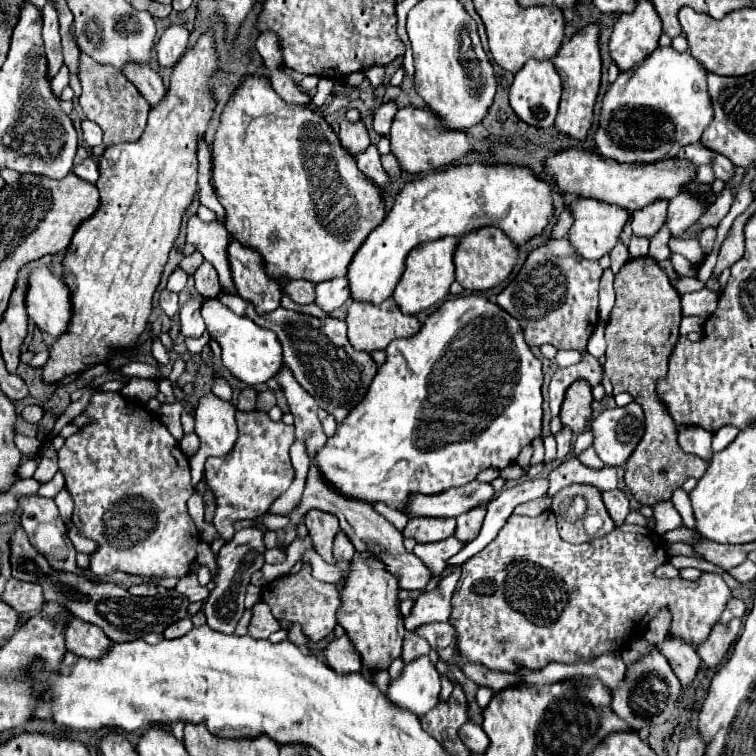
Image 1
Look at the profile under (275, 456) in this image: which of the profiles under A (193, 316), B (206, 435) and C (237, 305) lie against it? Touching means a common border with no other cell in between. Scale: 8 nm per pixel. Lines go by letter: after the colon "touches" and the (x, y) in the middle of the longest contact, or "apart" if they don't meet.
A: apart
B: touches (226, 453)
C: apart

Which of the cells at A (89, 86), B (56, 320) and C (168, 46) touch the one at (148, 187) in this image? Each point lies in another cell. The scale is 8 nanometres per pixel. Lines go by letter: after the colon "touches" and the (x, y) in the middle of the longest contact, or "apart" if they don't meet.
A: touches (139, 138)
B: touches (72, 308)
C: touches (181, 58)

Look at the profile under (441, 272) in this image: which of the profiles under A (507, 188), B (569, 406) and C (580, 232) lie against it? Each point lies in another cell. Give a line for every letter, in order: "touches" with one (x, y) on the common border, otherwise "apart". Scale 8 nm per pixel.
A: touches (414, 248)
B: apart
C: apart

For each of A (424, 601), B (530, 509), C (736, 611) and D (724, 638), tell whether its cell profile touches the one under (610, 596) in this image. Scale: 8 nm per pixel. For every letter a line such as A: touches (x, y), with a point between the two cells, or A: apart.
A: touches (453, 594)
B: touches (530, 515)
C: touches (723, 608)
D: touches (709, 633)

